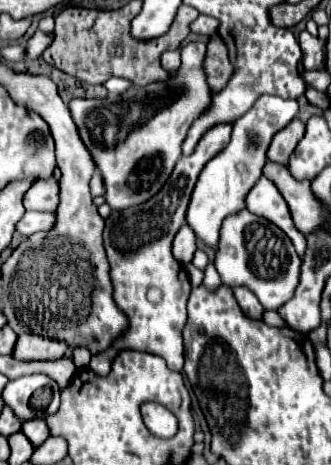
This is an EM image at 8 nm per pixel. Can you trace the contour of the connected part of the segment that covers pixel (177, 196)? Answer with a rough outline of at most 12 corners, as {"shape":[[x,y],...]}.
{"shape":[[218,124],[146,204],[106,218],[120,350],[182,370],[190,280],[170,246],[204,164],[230,142]]}

